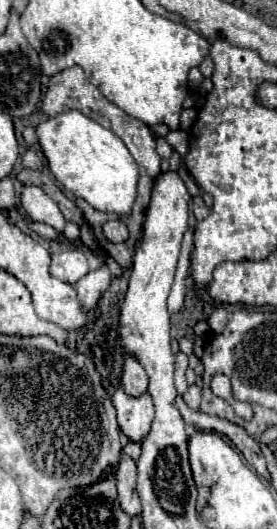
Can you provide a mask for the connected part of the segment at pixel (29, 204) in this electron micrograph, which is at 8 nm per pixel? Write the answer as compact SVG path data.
M23 186L21 190L21 206L33 222L45 222L53 226L57 232L63 232L65 218L59 206L37 186Z

